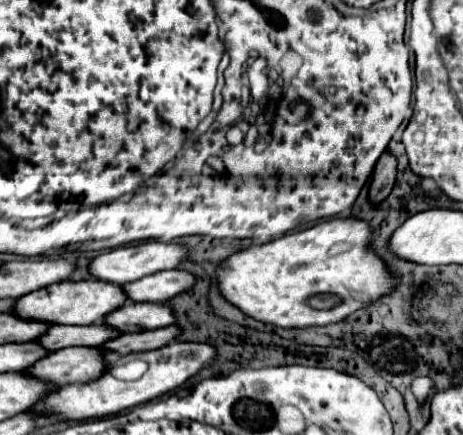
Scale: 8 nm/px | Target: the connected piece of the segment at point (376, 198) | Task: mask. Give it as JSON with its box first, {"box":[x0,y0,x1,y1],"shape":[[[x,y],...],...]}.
{"box":[369,153,397,205],"shape":[[[383,153],[375,165],[375,173],[373,173],[373,179],[369,185],[369,203],[371,205],[379,205],[391,193],[391,187],[395,183],[395,173],[397,173],[395,167],[397,167],[395,157],[389,153]]]}

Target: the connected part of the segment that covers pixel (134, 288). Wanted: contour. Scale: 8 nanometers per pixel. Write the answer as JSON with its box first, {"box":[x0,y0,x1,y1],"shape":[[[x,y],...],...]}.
{"box":[123,271,195,303],"shape":[[[159,271],[153,275],[147,275],[139,281],[131,281],[123,285],[123,293],[127,295],[129,301],[139,303],[139,301],[151,301],[151,303],[163,303],[175,293],[191,289],[195,283],[195,277],[187,271]]]}

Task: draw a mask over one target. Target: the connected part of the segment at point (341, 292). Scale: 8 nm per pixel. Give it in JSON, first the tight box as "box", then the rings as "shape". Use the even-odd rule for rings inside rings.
{"box":[217,219,397,329],"shape":[[[331,219],[313,225],[311,229],[283,235],[263,245],[251,245],[231,253],[217,267],[217,285],[227,303],[243,311],[247,317],[253,317],[261,323],[277,325],[283,329],[293,327],[311,327],[311,325],[331,325],[339,323],[363,305],[377,301],[379,297],[391,293],[397,285],[391,271],[381,263],[377,255],[369,249],[369,225],[359,219]],[[309,299],[321,299],[321,309],[309,305]]]}

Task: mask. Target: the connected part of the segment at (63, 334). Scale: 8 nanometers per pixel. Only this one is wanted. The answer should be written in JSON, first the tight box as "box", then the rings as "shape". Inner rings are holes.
{"box":[37,325,121,353],"shape":[[[51,325],[37,343],[47,351],[53,353],[65,347],[99,347],[103,341],[121,335],[115,329],[105,329],[103,325]],[[93,339],[93,341],[87,341]]]}

